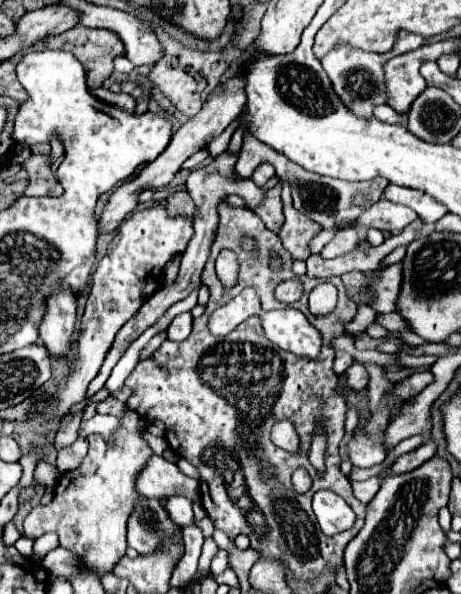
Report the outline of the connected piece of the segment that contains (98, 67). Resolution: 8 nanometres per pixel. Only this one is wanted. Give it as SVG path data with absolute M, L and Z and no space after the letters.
M74 26L58 36L48 36L44 40L40 40L34 48L30 50L48 50L48 48L54 48L54 50L66 50L70 54L74 54L80 64L84 64L84 70L86 70L86 76L88 76L88 88L90 90L96 90L104 84L106 78L110 78L112 70L114 70L114 56L122 54L124 52L124 46L120 42L120 38L110 32L110 30L92 30L92 28L84 28L84 26Z

